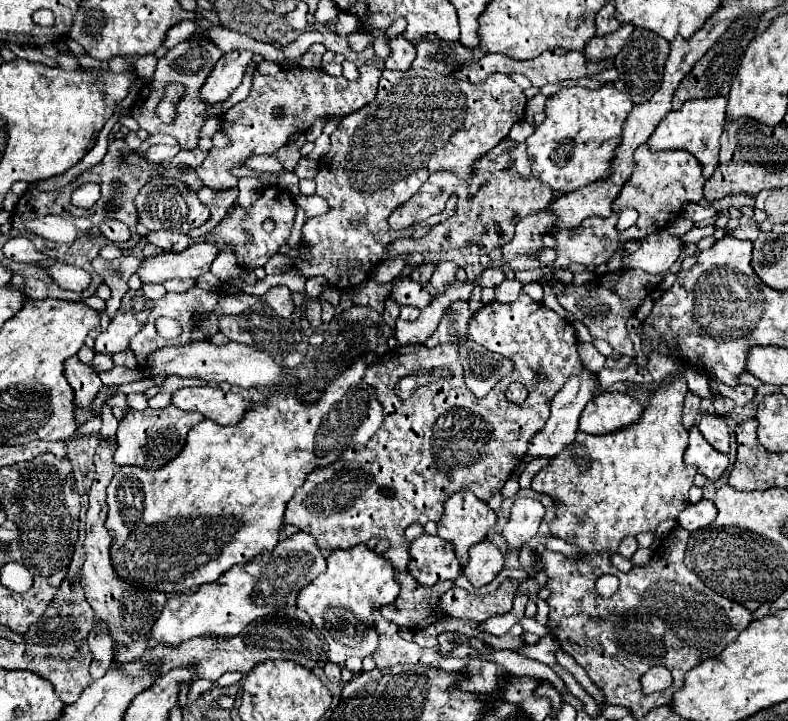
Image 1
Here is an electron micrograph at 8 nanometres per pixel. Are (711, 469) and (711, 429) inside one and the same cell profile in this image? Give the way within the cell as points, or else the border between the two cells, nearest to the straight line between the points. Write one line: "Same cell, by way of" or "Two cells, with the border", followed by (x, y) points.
Two cells, with the border (698, 426), (700, 433), (702, 433), (714, 449), (728, 454)

